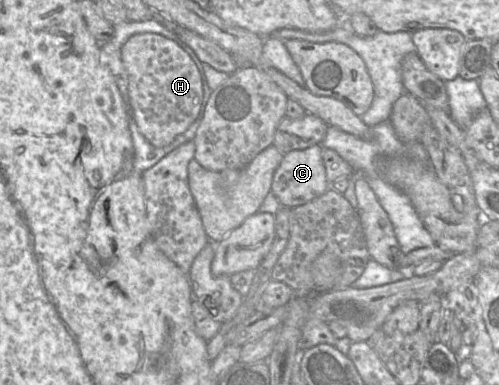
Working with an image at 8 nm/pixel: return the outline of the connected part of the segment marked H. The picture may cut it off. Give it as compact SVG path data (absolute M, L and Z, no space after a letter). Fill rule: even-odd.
M155 33L132 35L121 48L128 76L128 108L145 139L157 148L170 144L197 119L204 97L202 76L189 54Z

